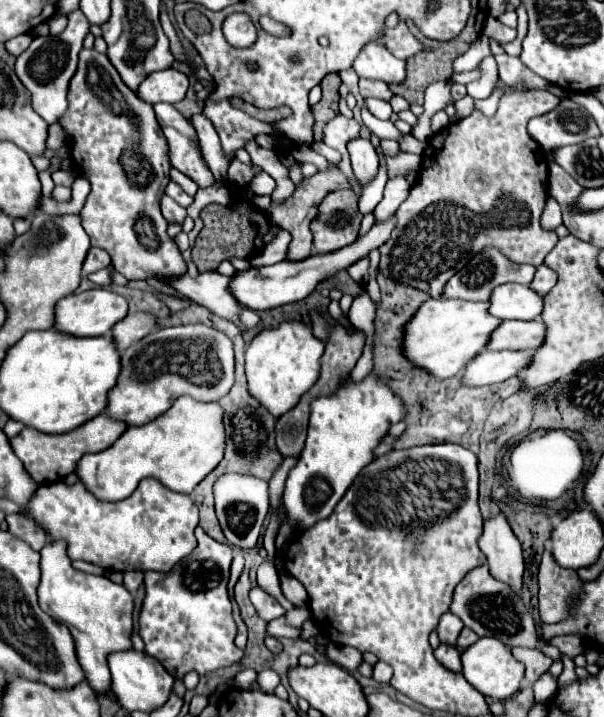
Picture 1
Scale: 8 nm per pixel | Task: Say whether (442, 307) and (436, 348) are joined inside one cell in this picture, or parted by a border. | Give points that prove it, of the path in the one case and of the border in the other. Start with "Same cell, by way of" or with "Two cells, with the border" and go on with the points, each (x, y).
Same cell, by way of (438, 328)

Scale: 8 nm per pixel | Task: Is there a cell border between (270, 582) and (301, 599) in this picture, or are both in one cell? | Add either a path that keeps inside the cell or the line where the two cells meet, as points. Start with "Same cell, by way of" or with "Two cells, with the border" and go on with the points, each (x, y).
Two cells, with the border (280, 571), (278, 575), (283, 596), (291, 604), (294, 604), (295, 607)

